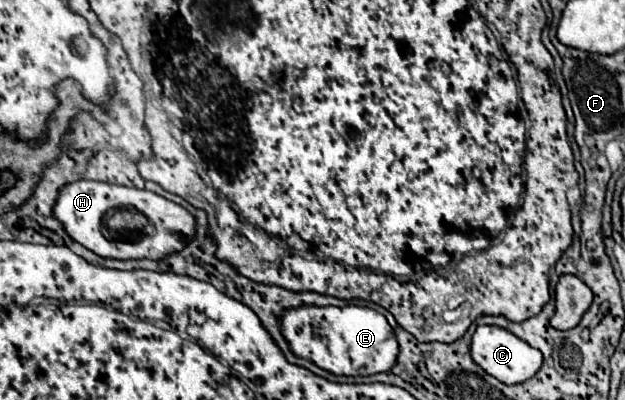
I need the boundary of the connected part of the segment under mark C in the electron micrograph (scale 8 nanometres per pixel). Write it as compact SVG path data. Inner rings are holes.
M477 326L473 334L473 344L471 344L471 358L477 366L481 366L485 372L489 372L493 378L501 380L503 384L523 384L525 380L533 378L543 362L543 356L539 350L531 348L527 342L519 340L511 332L497 328L497 326Z

